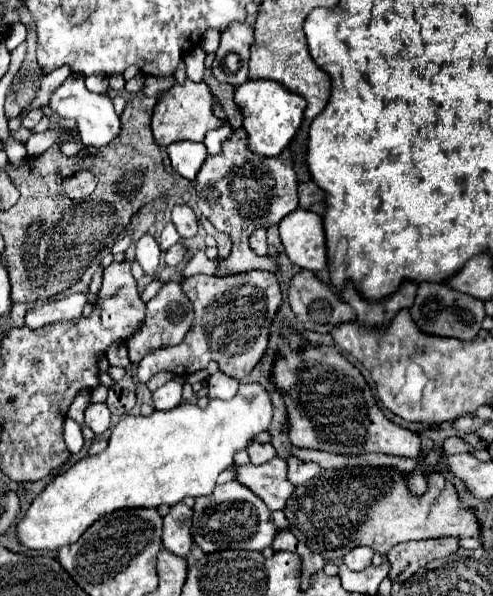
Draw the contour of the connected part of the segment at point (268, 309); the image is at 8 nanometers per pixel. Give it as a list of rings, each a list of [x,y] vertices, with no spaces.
[[[249,270],[237,276],[205,276],[197,274],[181,282],[183,292],[193,302],[195,324],[177,346],[153,350],[137,364],[139,382],[147,382],[161,370],[177,376],[189,376],[197,370],[207,368],[211,360],[217,360],[221,372],[243,380],[263,358],[273,318],[281,308],[281,292],[275,274]]]

